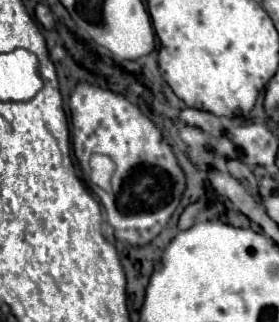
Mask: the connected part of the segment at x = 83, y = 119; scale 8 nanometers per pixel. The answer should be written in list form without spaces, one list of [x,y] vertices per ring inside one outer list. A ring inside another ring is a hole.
[[[79,83],[71,93],[69,109],[71,109],[71,125],[73,125],[73,151],[75,157],[79,159],[79,165],[85,169],[93,153],[107,155],[117,165],[117,171],[113,175],[113,189],[111,189],[111,193],[115,195],[115,209],[105,209],[107,223],[115,229],[115,237],[119,241],[127,241],[129,245],[139,245],[139,247],[149,245],[151,239],[155,239],[161,233],[161,229],[167,225],[169,217],[173,215],[185,191],[185,175],[171,147],[165,143],[161,131],[153,125],[151,119],[147,119],[125,97],[115,95],[109,89],[95,87],[91,83]]]

